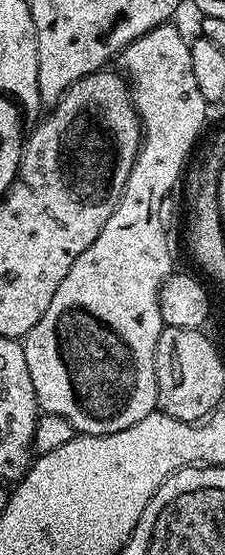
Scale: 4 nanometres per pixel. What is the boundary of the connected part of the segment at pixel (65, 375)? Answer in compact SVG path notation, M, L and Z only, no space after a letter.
M171 22L158 24L125 46L117 57L142 128L135 165L109 222L105 222L93 246L69 266L69 274L65 274L61 286L57 286L57 294L53 294L53 302L49 302L49 310L45 310L37 326L33 326L22 341L40 409L67 419L76 433L85 436L108 436L129 430L133 422L141 422L141 418L156 411L159 402L155 355L157 338L165 327L159 309L159 291L173 272L171 240L167 237L171 232L171 211L175 208L171 195L183 176L183 163L195 139L203 132L209 108L208 100L197 86L197 78L193 78L188 37L183 37L173 25Z

